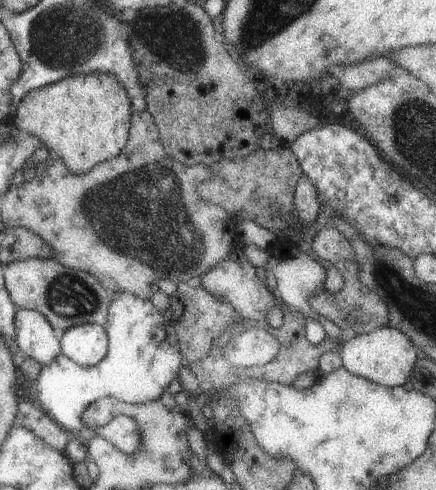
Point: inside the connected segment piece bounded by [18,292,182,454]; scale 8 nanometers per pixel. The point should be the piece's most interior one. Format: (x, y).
(142, 357)

